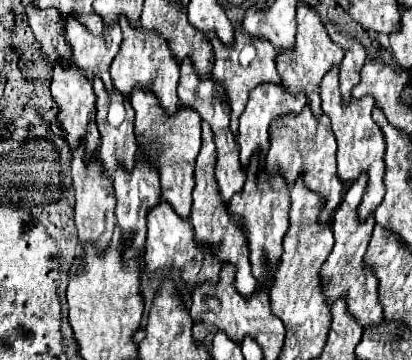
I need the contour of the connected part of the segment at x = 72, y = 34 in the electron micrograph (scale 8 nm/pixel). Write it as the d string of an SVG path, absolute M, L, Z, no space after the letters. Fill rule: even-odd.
M70 16L66 22L66 38L72 46L72 62L84 70L88 78L100 76L106 90L114 88L110 80L110 62L122 44L122 30L118 28L118 22L106 24L106 32L102 32L102 36L94 36L92 32L86 32L86 26L80 20Z

